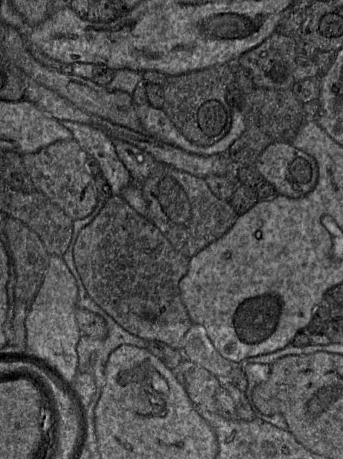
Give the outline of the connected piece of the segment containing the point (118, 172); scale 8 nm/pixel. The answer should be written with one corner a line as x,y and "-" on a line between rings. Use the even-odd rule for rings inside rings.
63,120
63,127
73,134
79,146
94,158
100,167
100,174
110,186
112,195
121,196
125,187
132,183
132,177
119,159
112,139
99,129
86,124

